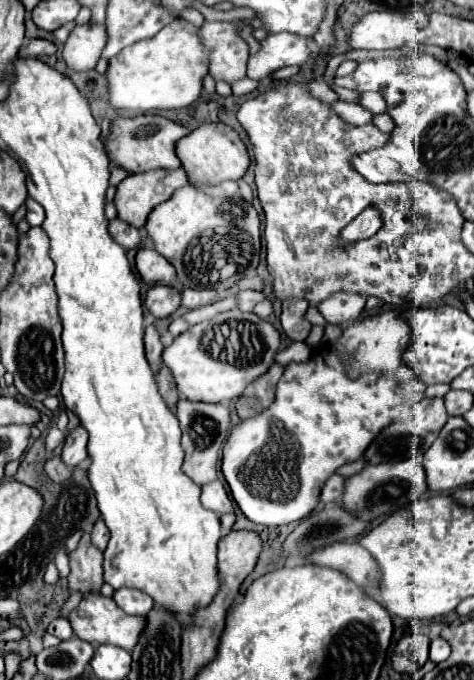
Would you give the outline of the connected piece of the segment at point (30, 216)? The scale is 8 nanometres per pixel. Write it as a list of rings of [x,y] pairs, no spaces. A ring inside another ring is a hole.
[[[27,199],[27,215],[25,215],[25,219],[29,221],[31,227],[33,227],[33,225],[41,225],[43,219],[45,219],[45,211],[43,211],[43,207],[41,207],[37,201]]]

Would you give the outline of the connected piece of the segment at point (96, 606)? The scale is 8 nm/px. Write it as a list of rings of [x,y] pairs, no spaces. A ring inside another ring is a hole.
[[[89,595],[87,599],[83,599],[79,603],[79,607],[75,611],[71,611],[69,623],[73,627],[73,633],[91,643],[91,645],[117,645],[121,649],[133,651],[133,647],[137,645],[137,639],[141,635],[141,631],[145,629],[145,617],[131,617],[127,613],[123,613],[113,599],[103,597],[103,595]],[[85,615],[85,617],[83,617]]]

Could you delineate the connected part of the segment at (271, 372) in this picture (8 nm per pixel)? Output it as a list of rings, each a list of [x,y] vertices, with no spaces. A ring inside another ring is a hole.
[[[273,361],[273,365],[261,377],[257,377],[253,383],[247,385],[243,395],[235,401],[235,409],[241,419],[249,419],[273,403],[275,385],[281,373],[283,373],[283,367],[277,361]]]

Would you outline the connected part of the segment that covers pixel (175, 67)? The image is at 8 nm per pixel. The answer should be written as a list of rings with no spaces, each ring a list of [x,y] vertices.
[[[175,19],[151,39],[141,39],[109,59],[107,79],[113,107],[125,107],[135,113],[155,109],[189,107],[203,89],[203,77],[209,73],[209,47],[199,39],[199,27],[185,19]]]

